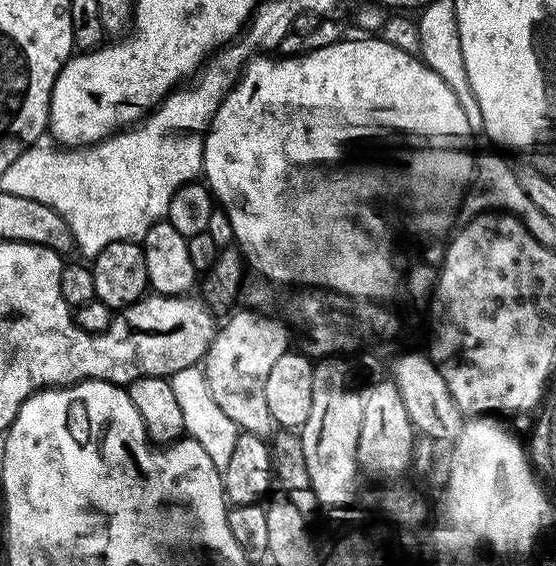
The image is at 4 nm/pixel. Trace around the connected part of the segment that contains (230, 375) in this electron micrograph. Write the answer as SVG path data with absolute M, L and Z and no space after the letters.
M248 309L234 311L231 314L233 316L218 327L214 340L201 361L201 367L217 406L233 419L240 431L257 434L267 440L274 433L275 423L269 414L269 406L266 405L266 379L269 378L274 363L282 354L290 351L290 327L285 322L284 325L275 318L259 313L262 311Z

